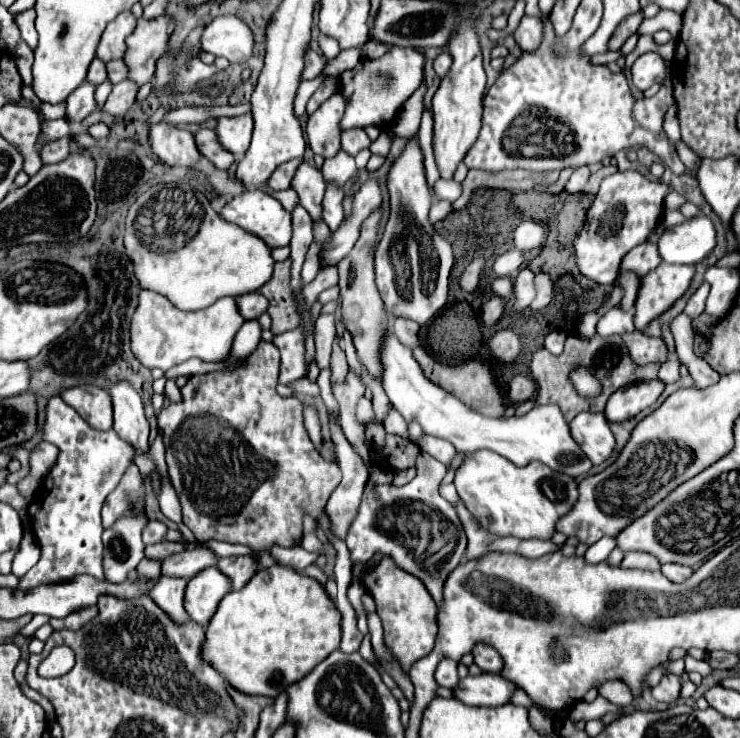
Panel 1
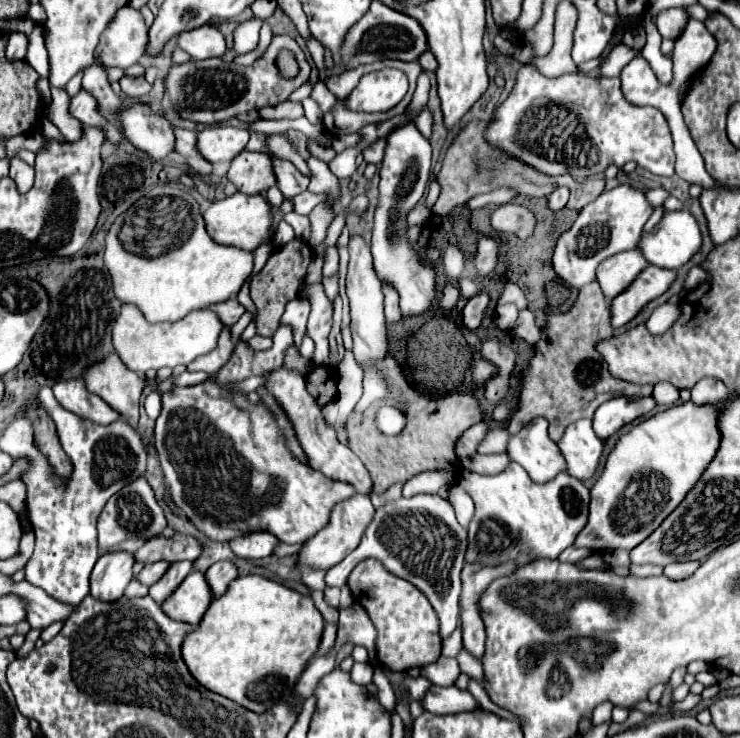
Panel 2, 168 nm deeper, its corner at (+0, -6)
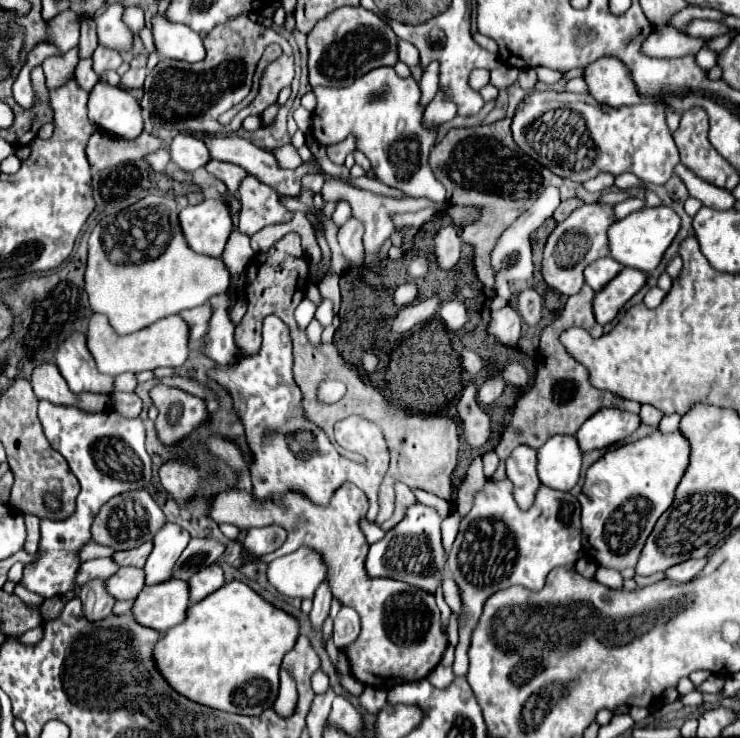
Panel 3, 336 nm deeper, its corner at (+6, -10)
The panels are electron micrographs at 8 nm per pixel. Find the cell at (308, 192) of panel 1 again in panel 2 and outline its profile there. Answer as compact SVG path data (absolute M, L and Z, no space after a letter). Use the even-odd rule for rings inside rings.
M272 157L272 167L274 167L274 175L276 175L276 185L278 189L286 195L286 197L294 197L302 191L308 189L310 179L304 177L292 163L288 163L286 159L276 159Z

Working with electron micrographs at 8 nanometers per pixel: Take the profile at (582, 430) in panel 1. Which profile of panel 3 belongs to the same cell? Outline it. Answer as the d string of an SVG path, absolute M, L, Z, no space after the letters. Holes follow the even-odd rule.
M554 435L538 449L538 477L542 485L570 491L582 469L582 449L572 435Z

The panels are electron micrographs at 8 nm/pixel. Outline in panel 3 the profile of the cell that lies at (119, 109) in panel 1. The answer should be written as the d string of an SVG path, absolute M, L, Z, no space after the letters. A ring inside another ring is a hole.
M128 69L128 73L124 73L120 87L122 89L140 89L144 85L146 79L146 69Z

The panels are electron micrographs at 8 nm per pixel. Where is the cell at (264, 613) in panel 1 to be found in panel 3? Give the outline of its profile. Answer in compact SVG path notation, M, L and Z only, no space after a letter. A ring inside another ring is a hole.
M230 581L224 583L218 591L210 593L200 603L190 605L186 621L166 631L166 635L158 641L158 647L154 649L154 657L158 659L158 669L162 671L162 675L166 675L168 683L172 683L172 687L180 695L186 695L196 703L220 711L260 715L262 711L270 709L278 697L280 661L296 645L298 633L300 621L294 615L274 607L246 583Z

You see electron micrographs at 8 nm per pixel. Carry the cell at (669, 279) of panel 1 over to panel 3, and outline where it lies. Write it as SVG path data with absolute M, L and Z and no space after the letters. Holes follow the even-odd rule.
M624 269L614 279L614 283L606 285L602 291L596 293L594 299L594 315L600 325L610 323L618 311L646 285L648 275L636 269Z

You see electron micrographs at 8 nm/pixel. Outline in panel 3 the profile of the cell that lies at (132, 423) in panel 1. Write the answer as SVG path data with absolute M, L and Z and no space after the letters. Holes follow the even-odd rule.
M70 335L70 339L58 347L56 365L60 365L60 373L72 393L114 395L114 377L100 375L84 335Z

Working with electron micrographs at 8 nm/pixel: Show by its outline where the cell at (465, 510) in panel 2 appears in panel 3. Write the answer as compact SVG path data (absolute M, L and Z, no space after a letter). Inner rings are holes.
M452 511L452 513L444 519L444 523L442 523L442 539L444 539L442 543L444 543L444 549L446 549L446 551L452 547L456 535L458 535L460 521L462 521L462 515L460 515L458 511Z

